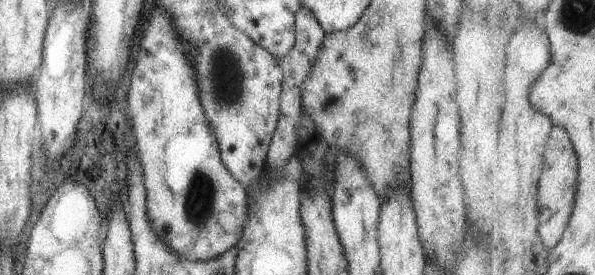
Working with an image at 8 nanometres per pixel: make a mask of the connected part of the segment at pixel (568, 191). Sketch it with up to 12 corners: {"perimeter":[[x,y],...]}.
{"perimeter":[[555,125],[539,180],[539,235],[549,250],[575,210],[579,156]]}

